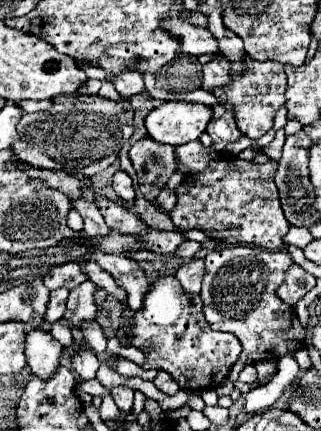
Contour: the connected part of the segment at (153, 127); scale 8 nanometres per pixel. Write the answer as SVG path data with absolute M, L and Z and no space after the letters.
M184 100L162 102L146 116L148 136L162 144L182 146L190 140L198 140L212 120L212 108L206 104L194 104Z

